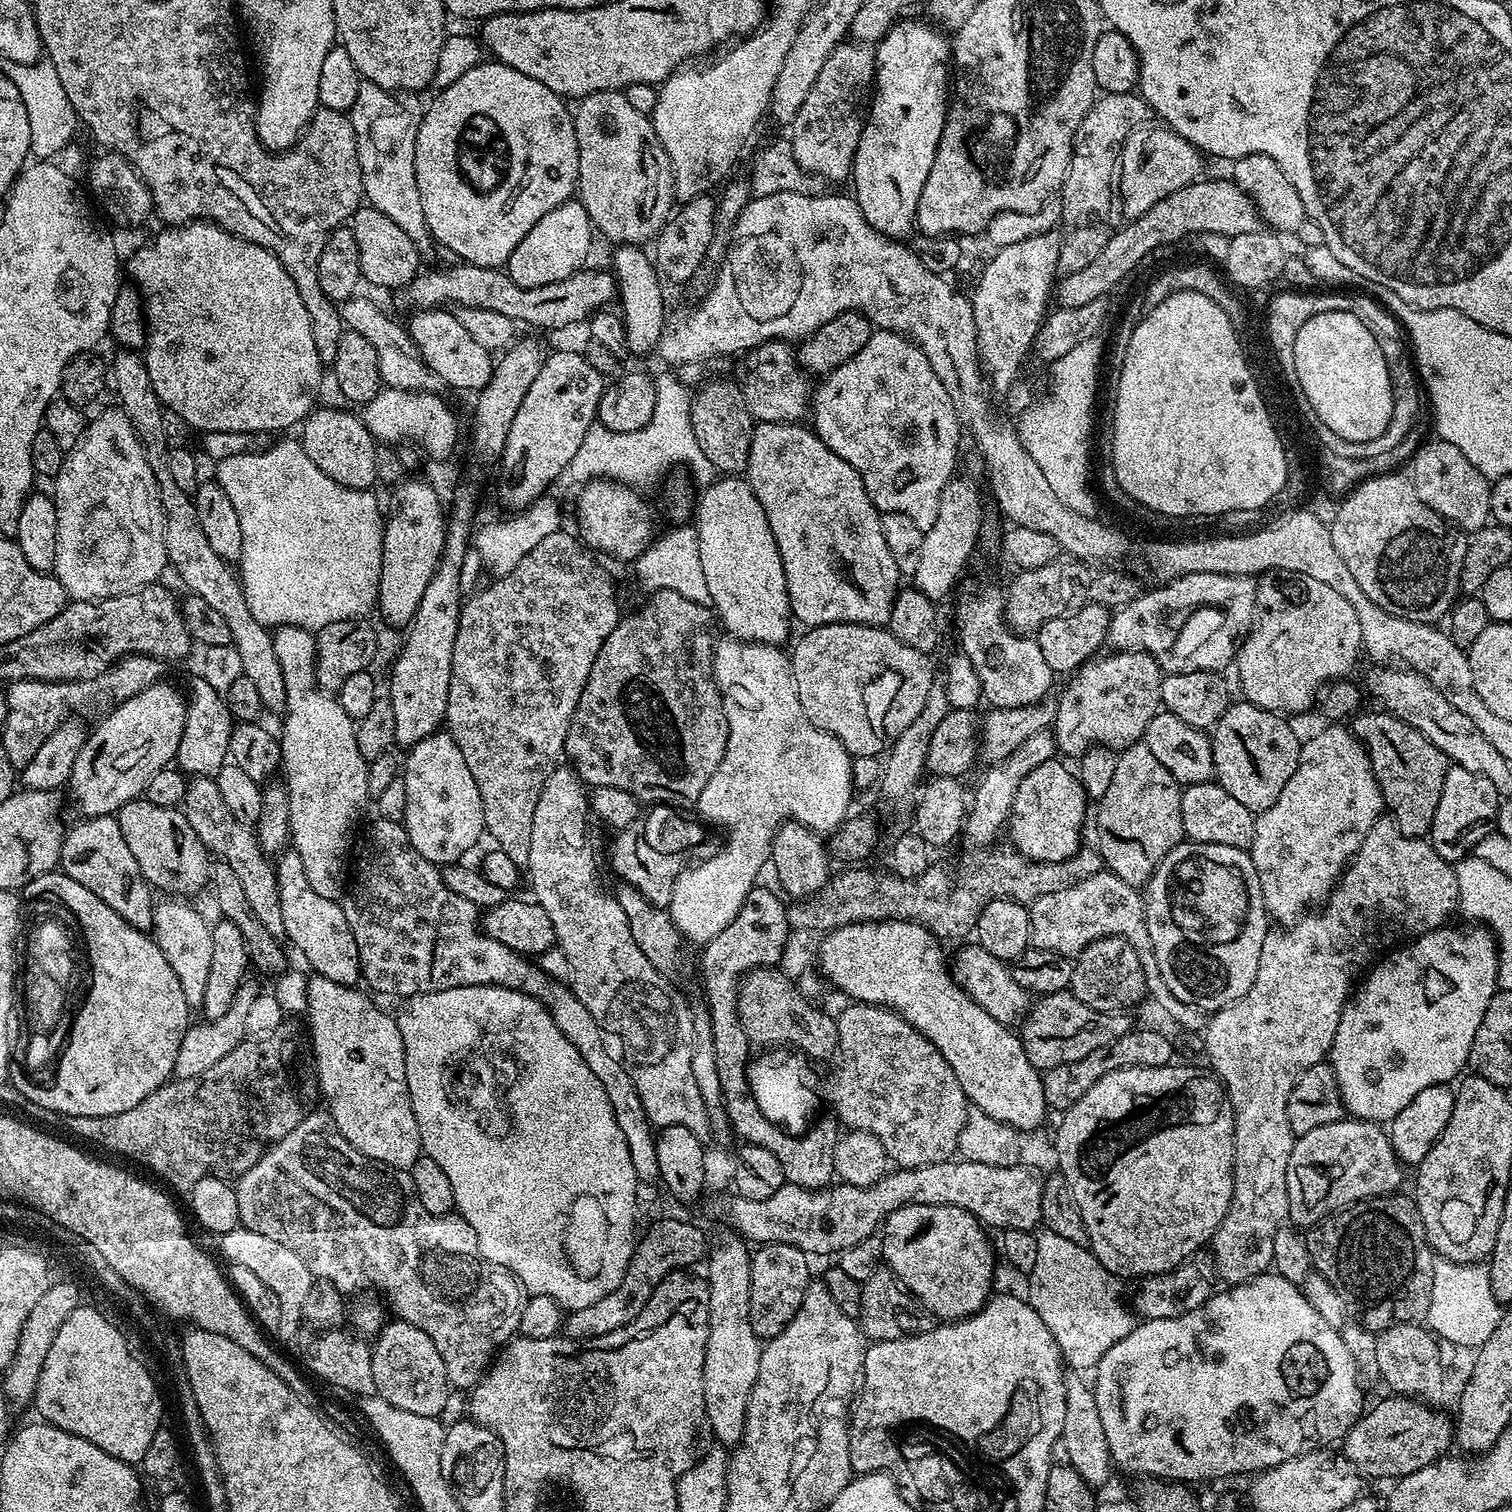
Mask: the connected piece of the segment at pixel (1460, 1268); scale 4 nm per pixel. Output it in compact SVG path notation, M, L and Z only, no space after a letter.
M1437 1263L1432 1301L1428 1307L1426 1320L1431 1331L1441 1341L1449 1340L1452 1344L1472 1344L1471 1346L1484 1344L1486 1338L1494 1334L1501 1315L1502 1304L1492 1293L1487 1267Z

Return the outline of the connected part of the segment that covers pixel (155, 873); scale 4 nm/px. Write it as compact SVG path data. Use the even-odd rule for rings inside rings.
M143 798L132 799L128 804L123 804L120 811L115 813L118 826L122 830L122 838L126 838L126 846L130 846L130 854L138 862L140 872L145 880L153 889L161 888L164 892L177 892L175 894L180 898L188 898L191 892L200 892L204 888L204 883L210 880L210 864L208 868L208 858L210 851L199 840L199 835L191 828L190 822L184 816L179 807L163 808L154 806Z

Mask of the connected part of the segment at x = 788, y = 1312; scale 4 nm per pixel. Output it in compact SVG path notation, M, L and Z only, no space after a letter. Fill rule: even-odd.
M761 1244L751 1253L752 1281L748 1320L756 1337L774 1337L792 1321L794 1314L802 1306L804 1293L810 1287L808 1260L809 1257L792 1244Z

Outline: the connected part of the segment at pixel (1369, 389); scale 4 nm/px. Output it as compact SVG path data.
M1328 312L1309 318L1306 326L1302 326L1302 330L1298 330L1298 338L1294 342L1294 366L1297 370L1299 391L1304 391L1305 397L1303 396L1303 399L1314 413L1315 418L1325 423L1330 430L1334 430L1334 433L1340 434L1342 438L1353 440L1356 443L1378 438L1384 433L1392 418L1392 380L1388 376L1388 367L1382 358L1382 350L1378 346L1378 342L1372 337L1372 332L1366 330L1366 326L1362 326L1359 315L1351 312Z

